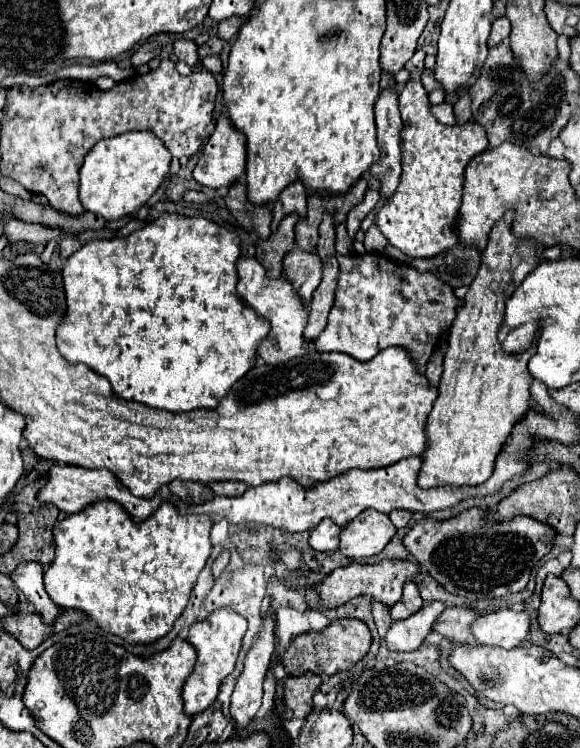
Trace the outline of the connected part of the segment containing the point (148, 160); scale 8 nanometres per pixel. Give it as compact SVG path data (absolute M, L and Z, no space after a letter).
M133 131L99 141L81 167L81 203L103 219L121 219L143 207L169 177L171 153L151 131Z

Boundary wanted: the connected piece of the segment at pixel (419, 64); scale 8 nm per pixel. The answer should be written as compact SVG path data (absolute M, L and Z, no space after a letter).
M417 49L415 55L405 63L405 69L411 71L411 73L421 73L425 67L423 67L423 59L425 59L425 51Z

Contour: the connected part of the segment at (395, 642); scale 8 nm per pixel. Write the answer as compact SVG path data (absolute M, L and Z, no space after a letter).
M433 601L423 605L415 615L403 619L403 621L393 621L391 627L387 629L385 635L385 645L389 651L415 651L427 633L431 633L433 619L441 615L445 605L441 601Z

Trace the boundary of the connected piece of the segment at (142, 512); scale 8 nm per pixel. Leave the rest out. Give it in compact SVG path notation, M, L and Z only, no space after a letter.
M55 463L49 471L49 479L45 483L45 487L39 491L39 499L45 503L53 503L57 505L61 511L69 513L77 513L83 511L87 505L109 499L109 501L117 501L125 511L129 511L129 515L133 515L133 521L145 521L147 517L151 517L159 505L163 501L167 501L161 495L155 495L153 499L143 499L143 497L135 497L131 495L131 491L109 471L109 469L83 469L83 467L73 467L73 465L63 465L63 463Z

